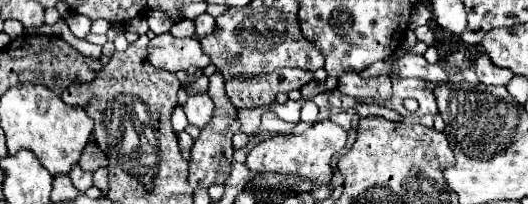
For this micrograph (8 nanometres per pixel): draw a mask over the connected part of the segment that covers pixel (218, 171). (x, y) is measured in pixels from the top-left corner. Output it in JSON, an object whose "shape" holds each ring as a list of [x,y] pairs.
{"shape":[[[221,73],[211,75],[211,85],[207,91],[215,103],[215,113],[209,125],[201,129],[201,135],[197,137],[193,149],[191,149],[191,163],[189,163],[189,183],[191,187],[209,187],[213,183],[225,183],[225,179],[231,173],[231,161],[233,161],[233,135],[239,131],[239,117],[237,109],[229,101],[229,95],[225,93],[225,77]]]}

